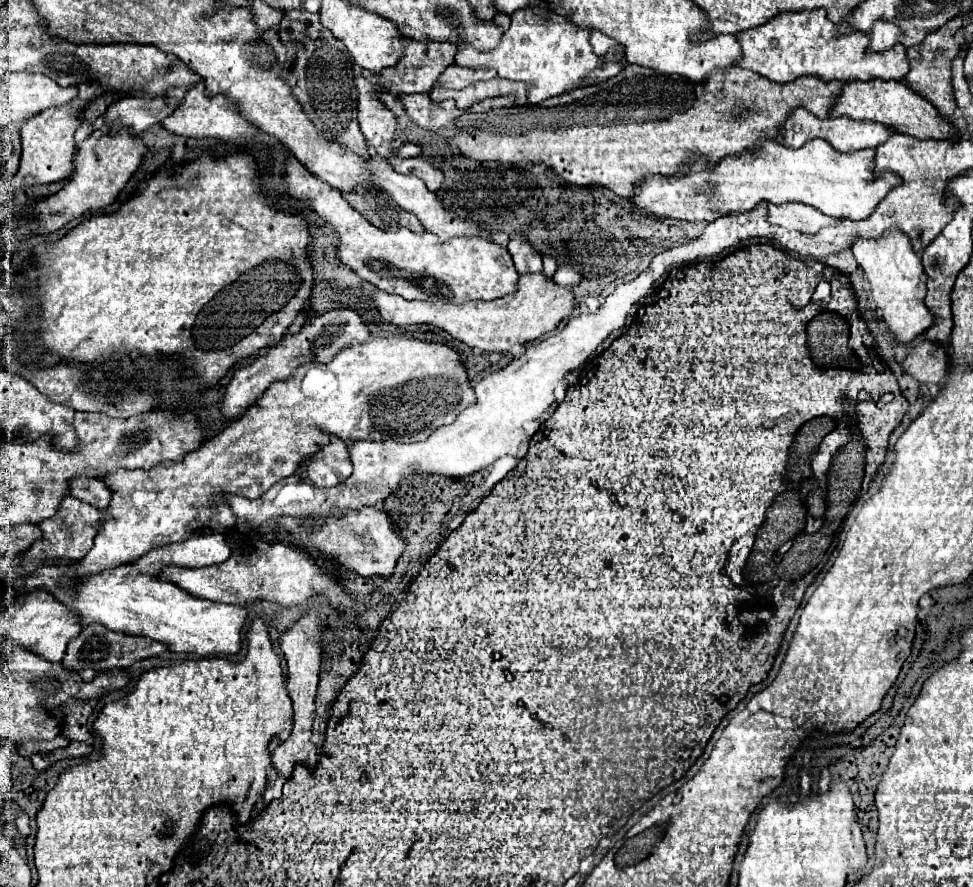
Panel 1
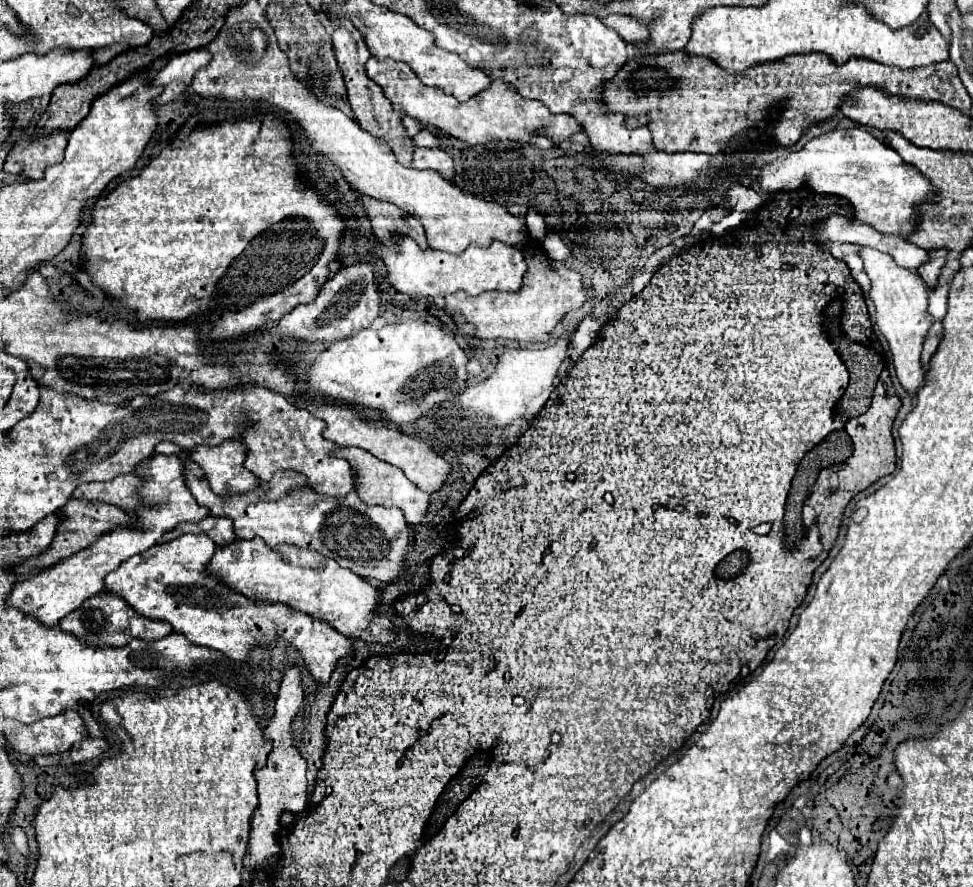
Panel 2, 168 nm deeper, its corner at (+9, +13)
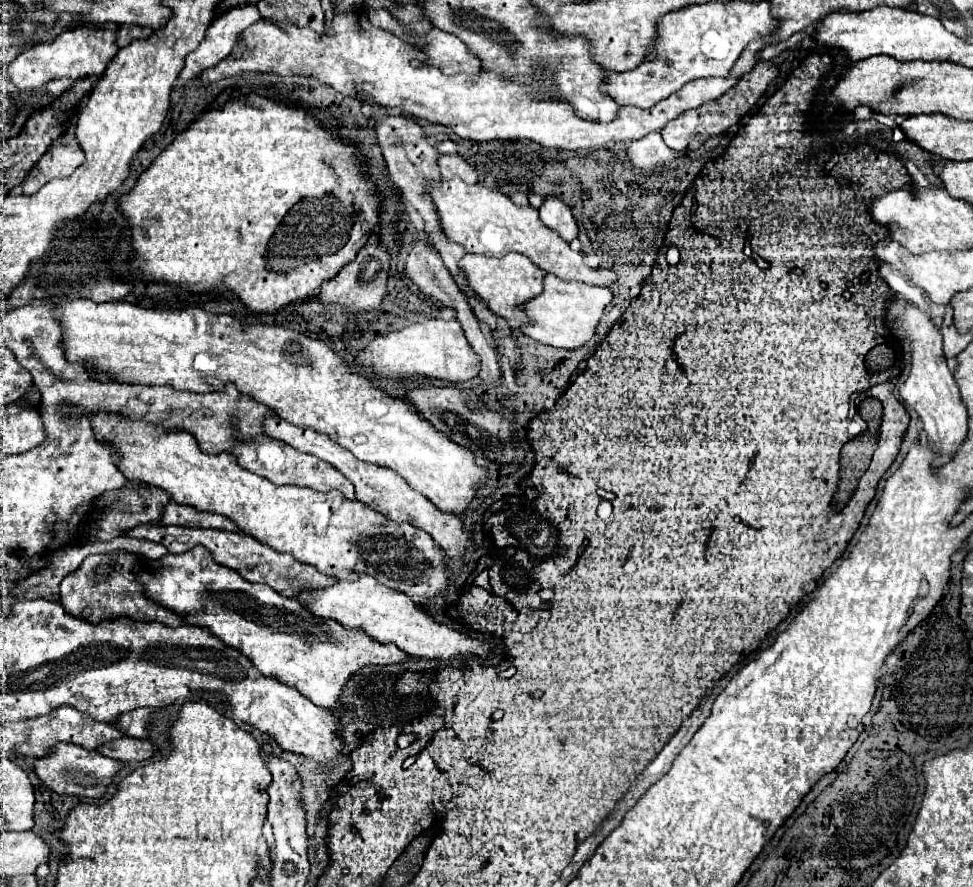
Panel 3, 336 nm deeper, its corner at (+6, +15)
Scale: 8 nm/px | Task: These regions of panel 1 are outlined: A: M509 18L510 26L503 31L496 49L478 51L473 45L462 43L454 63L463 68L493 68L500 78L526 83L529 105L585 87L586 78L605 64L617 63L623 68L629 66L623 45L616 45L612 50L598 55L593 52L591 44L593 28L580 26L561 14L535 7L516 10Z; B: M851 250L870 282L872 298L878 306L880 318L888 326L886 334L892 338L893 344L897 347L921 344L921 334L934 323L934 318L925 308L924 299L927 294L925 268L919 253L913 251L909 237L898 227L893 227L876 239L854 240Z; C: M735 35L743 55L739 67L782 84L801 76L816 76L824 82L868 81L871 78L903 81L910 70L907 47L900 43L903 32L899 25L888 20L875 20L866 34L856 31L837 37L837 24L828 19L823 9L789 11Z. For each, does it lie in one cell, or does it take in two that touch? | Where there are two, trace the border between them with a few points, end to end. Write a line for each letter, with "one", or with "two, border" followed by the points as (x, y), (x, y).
A: one
B: one
C: two, border (866, 33), (868, 38), (866, 46), (871, 51), (883, 51), (899, 43)

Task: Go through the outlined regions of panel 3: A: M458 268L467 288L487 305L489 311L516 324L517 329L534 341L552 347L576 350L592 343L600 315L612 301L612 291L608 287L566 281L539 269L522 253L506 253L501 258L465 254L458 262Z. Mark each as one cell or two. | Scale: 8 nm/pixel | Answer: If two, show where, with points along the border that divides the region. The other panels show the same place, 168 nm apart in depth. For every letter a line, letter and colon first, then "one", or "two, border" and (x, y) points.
A: two, border (546, 271), (542, 277), (542, 290), (519, 307), (526, 320), (515, 323)

